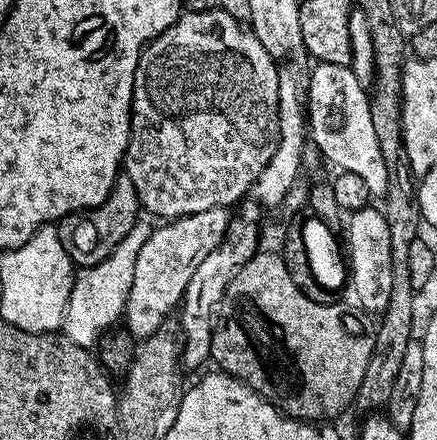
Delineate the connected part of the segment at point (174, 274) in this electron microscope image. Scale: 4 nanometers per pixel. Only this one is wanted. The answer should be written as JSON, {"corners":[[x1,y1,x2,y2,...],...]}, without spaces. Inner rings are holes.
{"corners":[[215,208,214,210,202,210,198,214,180,216,177,220,170,220,153,227,150,238,138,252,138,258,134,264,133,285,130,287,129,300,125,304,123,313,123,323,128,323,128,328,133,337,143,338,154,334,159,328,165,327,168,315,177,311,178,305,184,299,184,291,194,278,194,270,198,270,198,265,206,259,206,254,217,248,224,242,224,237,228,235,230,227,230,214,228,208]]}

